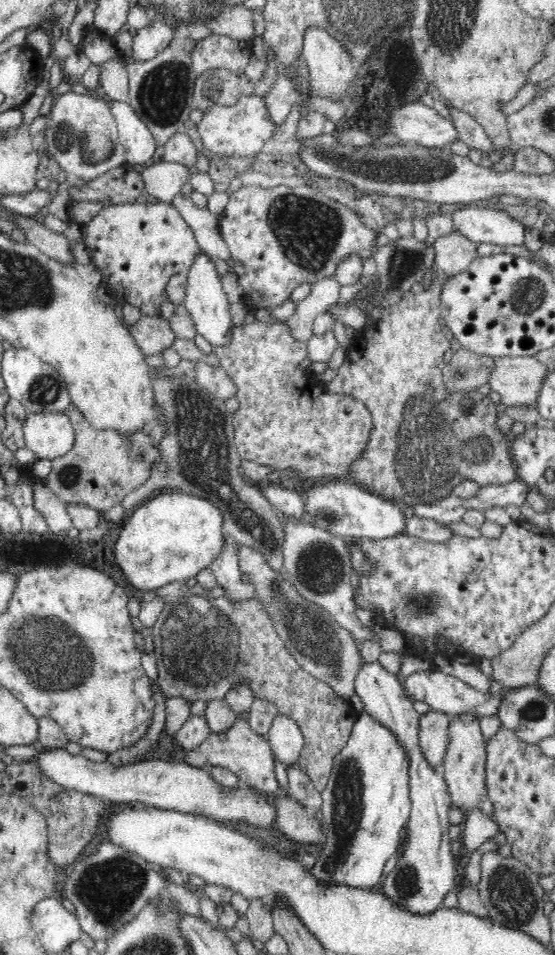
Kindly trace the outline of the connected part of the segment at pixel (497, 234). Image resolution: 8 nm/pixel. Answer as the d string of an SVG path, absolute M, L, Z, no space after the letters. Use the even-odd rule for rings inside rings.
M460 208L451 213L454 231L476 244L524 245L525 227L506 211L492 208Z

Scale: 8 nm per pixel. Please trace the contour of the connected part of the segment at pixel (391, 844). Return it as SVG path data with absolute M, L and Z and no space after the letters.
M360 712L352 732L350 732L350 738L346 742L346 746L340 750L340 754L336 754L334 758L334 766L332 766L332 772L330 772L330 778L326 784L326 788L321 792L322 797L322 809L323 814L322 823L325 826L325 840L324 846L322 846L322 852L320 856L316 858L316 864L312 866L308 871L311 873L320 884L345 884L346 886L353 886L354 888L377 889L378 882L382 878L382 870L384 865L392 857L398 856L401 851L400 844L402 844L402 828L406 827L411 813L411 798L409 797L409 758L404 752L403 746L397 741L397 738L386 727L380 725L378 721L372 719L368 713Z

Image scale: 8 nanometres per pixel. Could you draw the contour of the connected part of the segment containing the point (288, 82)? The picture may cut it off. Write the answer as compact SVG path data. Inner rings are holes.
M288 73L283 74L274 82L272 90L262 98L266 102L270 119L275 123L275 126L284 124L300 96L294 79Z

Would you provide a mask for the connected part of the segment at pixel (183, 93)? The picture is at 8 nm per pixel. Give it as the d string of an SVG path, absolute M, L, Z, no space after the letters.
M174 38L158 56L150 60L128 61L129 100L135 114L147 123L157 147L163 146L174 134L183 133L184 124L194 109L193 92L197 78L192 64L196 42L190 38Z

